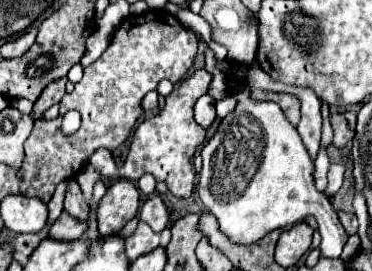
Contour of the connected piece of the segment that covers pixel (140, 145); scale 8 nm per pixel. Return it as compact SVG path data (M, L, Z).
M196 70L192 76L184 78L180 82L178 88L174 88L174 92L170 96L166 96L166 104L164 108L144 120L132 138L130 150L128 150L128 158L124 162L122 168L118 168L110 156L110 152L106 150L98 150L94 152L94 156L90 158L90 164L102 174L102 178L128 178L128 180L138 180L144 172L154 174L154 178L158 182L166 182L168 190L178 196L178 198L190 198L194 192L194 168L192 168L192 156L196 152L196 148L204 142L206 132L200 124L196 124L194 114L192 114L192 106L194 102L208 92L212 82L212 74L206 70Z

